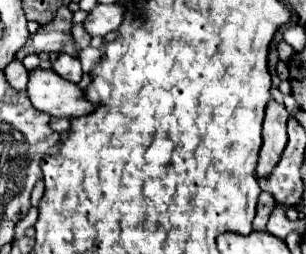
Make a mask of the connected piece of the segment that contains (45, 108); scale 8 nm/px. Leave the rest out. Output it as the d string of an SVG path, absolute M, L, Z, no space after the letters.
M54 70L30 72L28 96L38 110L50 116L76 118L86 116L96 108L78 84L60 78Z

